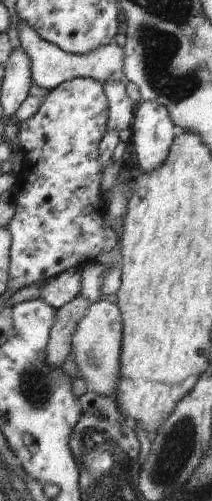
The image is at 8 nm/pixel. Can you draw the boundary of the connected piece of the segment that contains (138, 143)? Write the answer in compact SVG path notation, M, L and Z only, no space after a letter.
M144 101L135 107L129 142L134 145L138 172L149 173L160 168L168 158L178 128L167 108L155 101Z

